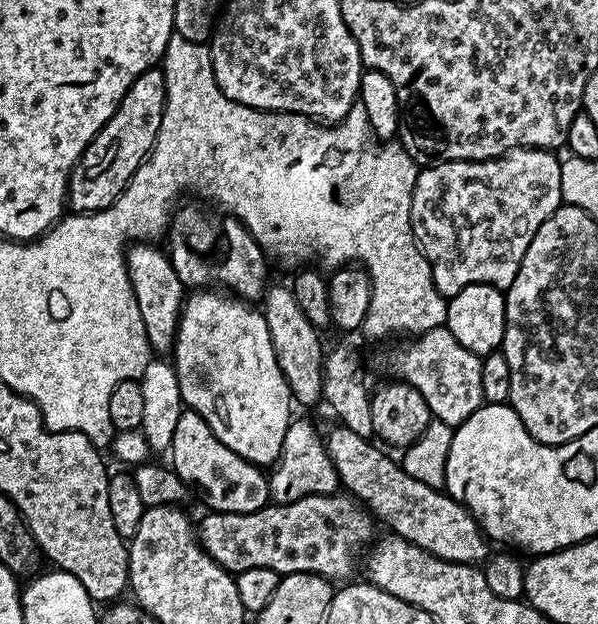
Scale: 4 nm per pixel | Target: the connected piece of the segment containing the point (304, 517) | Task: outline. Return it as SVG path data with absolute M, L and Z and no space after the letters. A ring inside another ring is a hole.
M346 492L314 494L286 504L268 504L257 512L242 514L241 512L216 510L204 513L204 515L204 518L197 522L199 544L213 561L221 568L231 571L232 575L245 572L249 568L269 568L280 576L309 572L319 574L328 580L336 580L335 578L347 580L352 577L350 574L355 570L355 561L358 558L360 561L361 555L373 538L373 533L371 534L372 515Z

